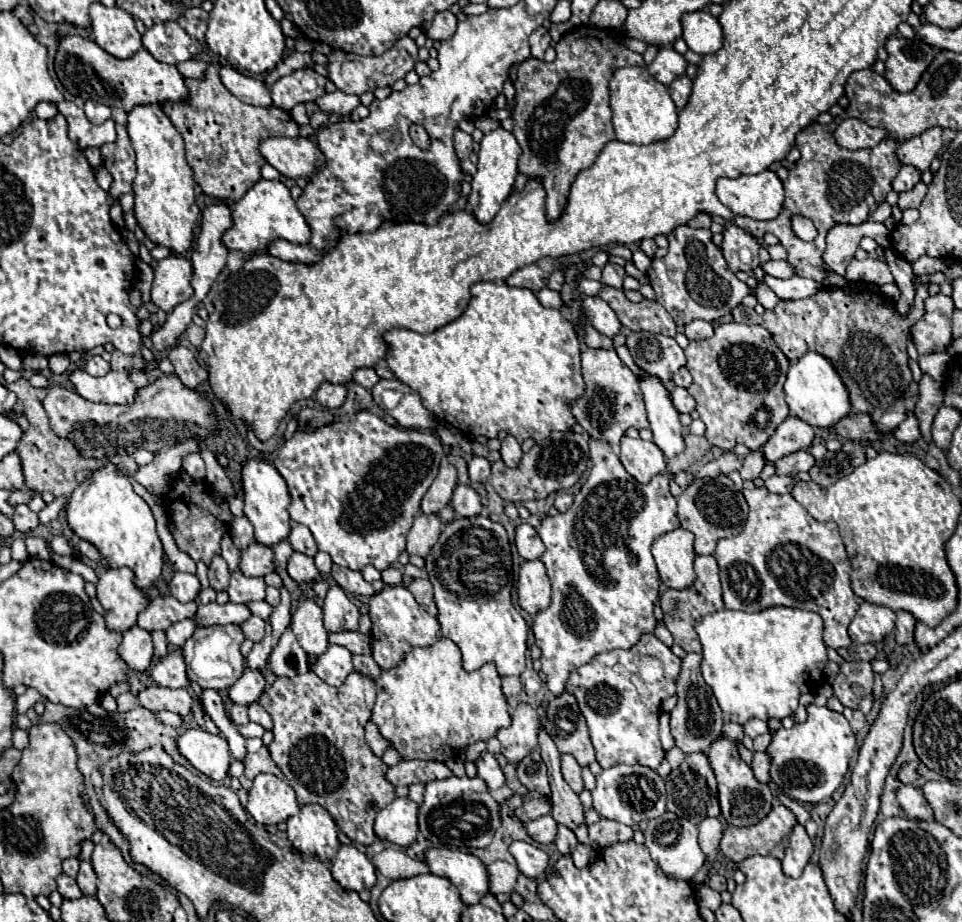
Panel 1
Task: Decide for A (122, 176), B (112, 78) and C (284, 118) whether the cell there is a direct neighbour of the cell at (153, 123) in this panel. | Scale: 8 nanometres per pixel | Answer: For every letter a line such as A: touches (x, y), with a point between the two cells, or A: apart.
A: touches (134, 155)
B: touches (146, 104)
C: touches (184, 148)

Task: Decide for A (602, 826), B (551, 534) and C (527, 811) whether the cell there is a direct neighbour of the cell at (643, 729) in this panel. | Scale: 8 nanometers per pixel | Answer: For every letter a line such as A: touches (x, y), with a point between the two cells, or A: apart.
A: apart
B: touches (601, 653)
C: apart

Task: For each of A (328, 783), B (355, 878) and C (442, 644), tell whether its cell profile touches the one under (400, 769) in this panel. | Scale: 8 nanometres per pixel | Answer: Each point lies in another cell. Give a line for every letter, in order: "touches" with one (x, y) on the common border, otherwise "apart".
A: touches (388, 779)
B: apart
C: touches (424, 760)

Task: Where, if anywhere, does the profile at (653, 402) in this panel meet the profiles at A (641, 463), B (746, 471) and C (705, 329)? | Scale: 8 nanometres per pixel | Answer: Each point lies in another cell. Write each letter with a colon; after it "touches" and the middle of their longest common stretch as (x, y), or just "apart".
A: touches (659, 448)
B: apart
C: apart

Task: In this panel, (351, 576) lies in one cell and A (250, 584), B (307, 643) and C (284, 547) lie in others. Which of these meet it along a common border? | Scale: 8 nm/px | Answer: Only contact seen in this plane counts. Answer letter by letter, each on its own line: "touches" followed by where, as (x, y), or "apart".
A: apart
B: apart
C: apart

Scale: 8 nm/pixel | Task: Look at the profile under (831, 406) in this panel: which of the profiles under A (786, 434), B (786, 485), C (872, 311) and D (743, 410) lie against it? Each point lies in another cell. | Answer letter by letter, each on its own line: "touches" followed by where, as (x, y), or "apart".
A: touches (802, 420)
B: apart
C: touches (834, 369)
D: touches (783, 389)

